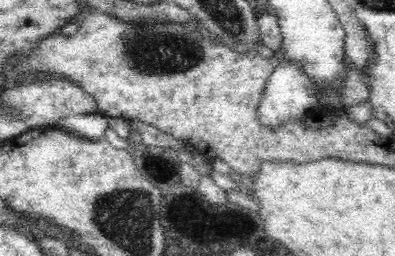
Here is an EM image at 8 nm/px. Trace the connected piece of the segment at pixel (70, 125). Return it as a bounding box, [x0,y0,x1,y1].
[55,112,109,142]

